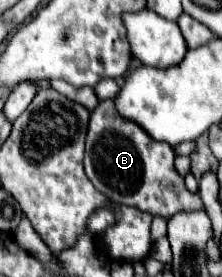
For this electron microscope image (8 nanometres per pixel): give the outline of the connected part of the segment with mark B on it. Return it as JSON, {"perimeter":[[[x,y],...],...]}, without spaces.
{"perimeter":[[[101,101],[89,121],[87,141],[85,141],[85,175],[109,201],[119,205],[131,205],[151,215],[161,215],[169,221],[179,211],[205,211],[198,193],[185,189],[184,178],[175,171],[175,152],[167,143],[149,141],[137,125],[121,121],[113,113],[113,101]]]}

